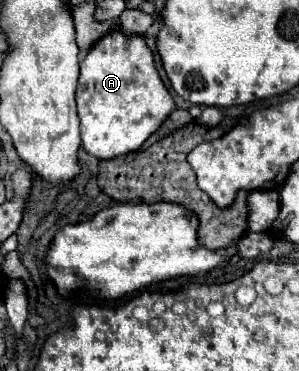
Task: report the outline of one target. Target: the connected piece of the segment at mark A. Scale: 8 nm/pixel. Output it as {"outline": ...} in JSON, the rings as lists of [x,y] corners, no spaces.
{"outline":[[[116,28],[94,42],[80,62],[76,104],[82,146],[98,160],[138,150],[174,110],[174,100],[156,72],[154,54],[144,36],[122,28]]]}

